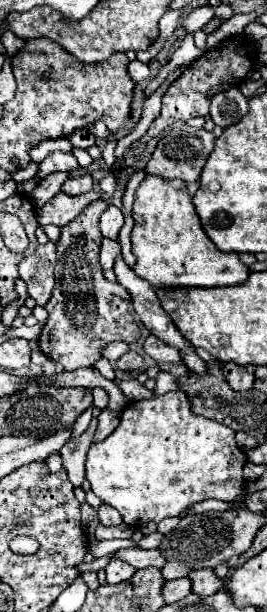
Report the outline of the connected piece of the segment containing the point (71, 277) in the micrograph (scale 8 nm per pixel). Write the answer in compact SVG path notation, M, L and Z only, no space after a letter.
M102 198L88 204L70 224L62 226L60 240L56 242L56 286L46 304L48 322L42 328L38 344L40 350L54 362L60 362L64 370L92 368L96 360L102 358L106 344L116 340L132 344L140 338L140 328L128 310L130 294L120 284L108 282L98 264L98 248L102 242L98 218L108 206Z

